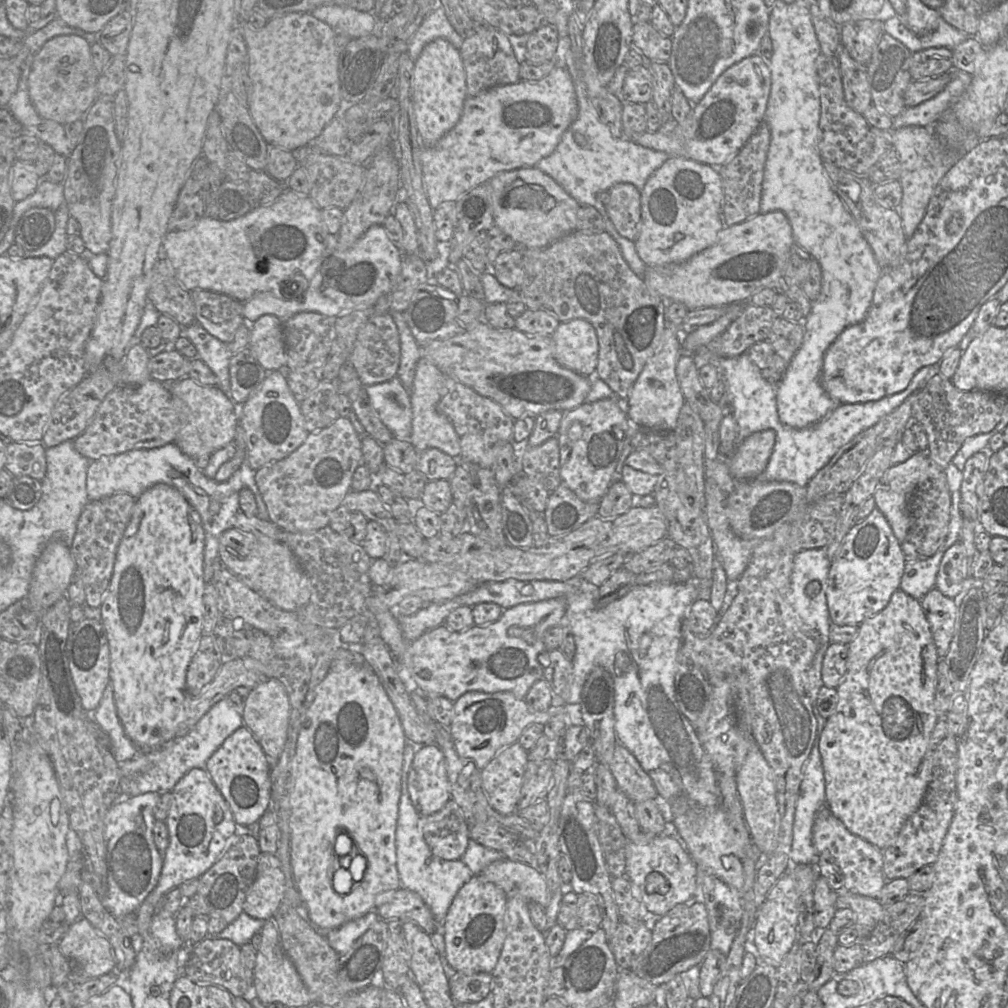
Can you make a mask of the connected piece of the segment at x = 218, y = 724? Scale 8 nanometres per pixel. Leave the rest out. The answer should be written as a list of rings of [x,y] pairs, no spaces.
[[[229,697],[223,698],[211,707],[185,736],[175,737],[159,748],[139,752],[129,760],[118,762],[120,794],[115,803],[146,792],[171,792],[176,783],[192,768],[202,768],[208,773],[207,760],[235,730],[243,725],[243,716],[236,711]]]

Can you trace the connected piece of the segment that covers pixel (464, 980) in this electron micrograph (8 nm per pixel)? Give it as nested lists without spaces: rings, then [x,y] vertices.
[[[456,972],[449,978],[449,989],[455,1003],[480,1002],[491,992],[492,973],[465,974]]]

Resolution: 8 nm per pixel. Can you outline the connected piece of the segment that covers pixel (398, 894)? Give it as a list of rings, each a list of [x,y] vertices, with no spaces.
[[[403,887],[396,890],[388,902],[375,910],[380,919],[391,920],[398,918],[402,922],[411,921],[429,935],[438,930],[438,923],[421,896]]]

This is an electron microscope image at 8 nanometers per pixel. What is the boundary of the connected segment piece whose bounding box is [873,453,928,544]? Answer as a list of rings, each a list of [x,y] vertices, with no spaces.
[[[915,453],[910,459],[892,465],[873,495],[875,507],[885,516],[901,544],[912,525],[908,503],[924,472],[927,456],[927,453]]]

